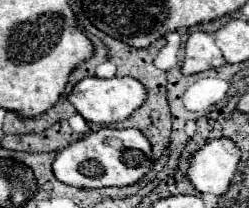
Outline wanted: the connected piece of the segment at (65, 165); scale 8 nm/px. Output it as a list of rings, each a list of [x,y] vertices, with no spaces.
[[[101,127],[95,133],[81,137],[63,151],[57,153],[53,161],[55,177],[77,189],[97,189],[97,187],[125,187],[137,183],[151,167],[151,145],[139,129],[111,129]]]

